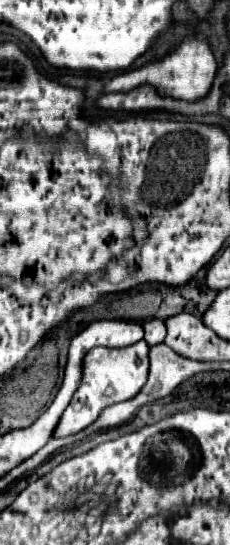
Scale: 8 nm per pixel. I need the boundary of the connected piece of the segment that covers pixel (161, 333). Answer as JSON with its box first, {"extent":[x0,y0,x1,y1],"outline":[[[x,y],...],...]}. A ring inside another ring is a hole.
{"extent":[144,320,166,346],"outline":[[[148,320],[144,322],[144,340],[150,344],[150,346],[156,346],[156,344],[162,344],[164,338],[166,338],[166,324],[164,320]]]}

